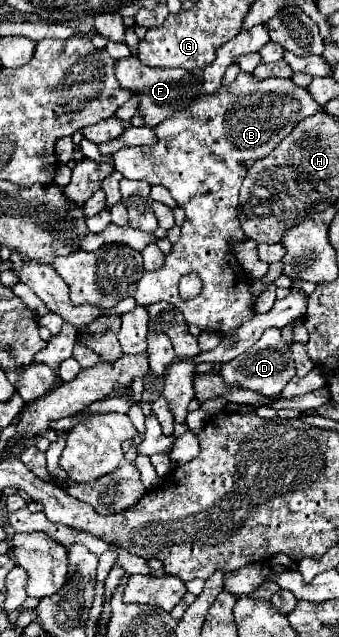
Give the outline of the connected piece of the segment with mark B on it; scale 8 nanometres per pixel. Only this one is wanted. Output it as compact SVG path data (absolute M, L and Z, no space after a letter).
M239 72L237 78L231 84L221 86L221 92L215 92L213 96L201 96L195 100L189 108L183 112L177 112L175 116L163 120L155 132L157 132L157 144L153 146L141 146L141 148L121 148L113 154L115 170L121 172L129 180L145 180L149 184L161 184L165 186L171 196L179 202L179 206L185 210L187 218L181 226L181 238L173 244L173 250L165 256L165 264L159 270L145 272L137 284L137 306L151 306L155 302L171 302L177 306L177 284L183 274L197 272L197 276L203 282L203 290L193 300L181 300L179 310L185 316L187 324L195 324L201 330L213 330L223 340L231 340L233 332L245 324L245 320L251 320L255 312L255 296L251 292L251 284L245 280L243 268L239 266L233 242L245 242L245 232L241 232L239 222L239 188L243 184L243 178L247 170L259 160L269 154L291 130L297 122L301 122L307 116L313 116L321 106L307 94L305 88L299 88L293 84L293 80L285 78L265 78L257 80L253 74Z

